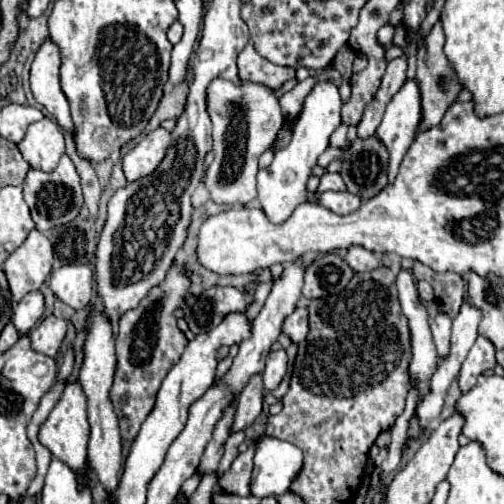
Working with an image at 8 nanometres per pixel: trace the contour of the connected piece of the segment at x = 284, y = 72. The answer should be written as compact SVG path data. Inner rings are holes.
M248 43L238 55L238 71L242 81L256 81L272 89L280 89L288 79L296 77L296 69L272 65L266 57L260 57L260 53L256 53L252 43Z

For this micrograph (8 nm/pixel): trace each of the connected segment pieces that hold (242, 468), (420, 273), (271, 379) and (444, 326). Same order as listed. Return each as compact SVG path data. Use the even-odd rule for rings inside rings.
M254 443L248 447L246 453L240 453L234 459L234 463L224 475L220 475L218 485L226 489L228 493L248 497L250 495L248 485L250 485L250 473L252 473L252 455L254 455Z
M416 261L412 267L412 273L416 279L424 279L432 285L434 295L436 295L436 303L450 315L456 317L456 313L460 311L460 305L464 303L464 279L458 273L438 273L434 269L430 269L428 265Z
M284 349L280 351L270 351L266 359L266 369L262 373L264 377L264 391L272 391L280 385L280 381L286 375L286 365L288 365L288 355Z
M442 311L434 319L430 319L430 329L432 329L434 345L436 345L440 357L446 357L448 355L448 347L450 347L450 327L452 327L452 319L446 313L442 313Z

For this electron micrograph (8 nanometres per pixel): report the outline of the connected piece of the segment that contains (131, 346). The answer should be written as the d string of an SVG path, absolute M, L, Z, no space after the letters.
M172 265L164 283L154 287L136 309L124 313L120 319L120 331L116 337L116 373L114 385L110 389L110 401L118 415L120 435L124 441L136 439L140 425L156 403L156 393L160 391L162 379L172 369L172 365L180 361L180 355L188 345L188 339L176 327L174 317L174 309L176 305L182 305L188 285L190 279L180 269L176 269L176 265Z

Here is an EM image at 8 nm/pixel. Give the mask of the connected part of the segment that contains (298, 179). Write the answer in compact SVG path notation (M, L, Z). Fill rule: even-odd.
M324 81L314 85L314 89L308 93L304 101L304 111L294 123L294 131L288 147L276 151L272 165L258 173L258 201L268 221L284 223L292 215L292 211L306 201L308 195L306 185L312 175L312 167L318 163L318 157L328 147L330 135L340 125L340 109L342 109L342 101L336 85Z

